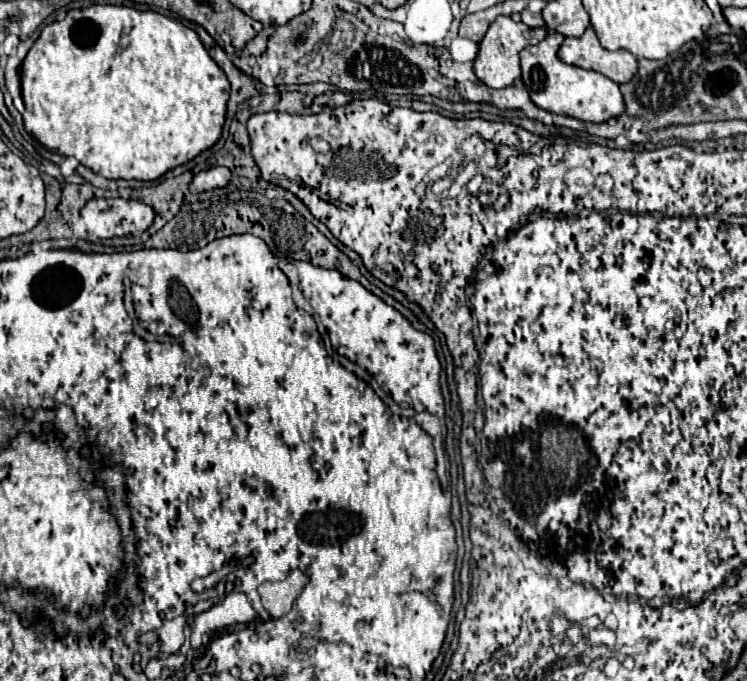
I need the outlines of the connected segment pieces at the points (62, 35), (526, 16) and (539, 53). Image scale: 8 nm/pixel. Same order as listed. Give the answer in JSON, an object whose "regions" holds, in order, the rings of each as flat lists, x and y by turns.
{"regions":[[[100,4,82,8,82,10,70,10,64,20,46,26,22,62,20,82,22,82,22,100,24,100,22,116,24,116,24,128,28,134,32,134,38,142,42,142,50,150,56,150,64,156,76,156,76,160,82,166,94,170,96,174,104,178,124,178,124,180,156,180,168,170,186,164,188,160,196,158,200,152,214,146,224,126,226,102,230,94,228,78,224,76,224,72,220,72,218,64,208,56,206,48,202,46,194,30,186,28,182,22,174,18,162,16,152,10,138,12,126,6,100,6]],[[524,10,522,14,522,22,530,28,542,28,544,26,544,20,542,20,542,14,532,14,530,10]],[[548,32,548,36,540,44,528,46,520,52,522,80,532,102,542,110,572,116,584,122,606,122,610,118,620,116,624,112,624,100,618,90,618,84,600,72,560,62,556,52,562,40,564,40,562,34]]]}

